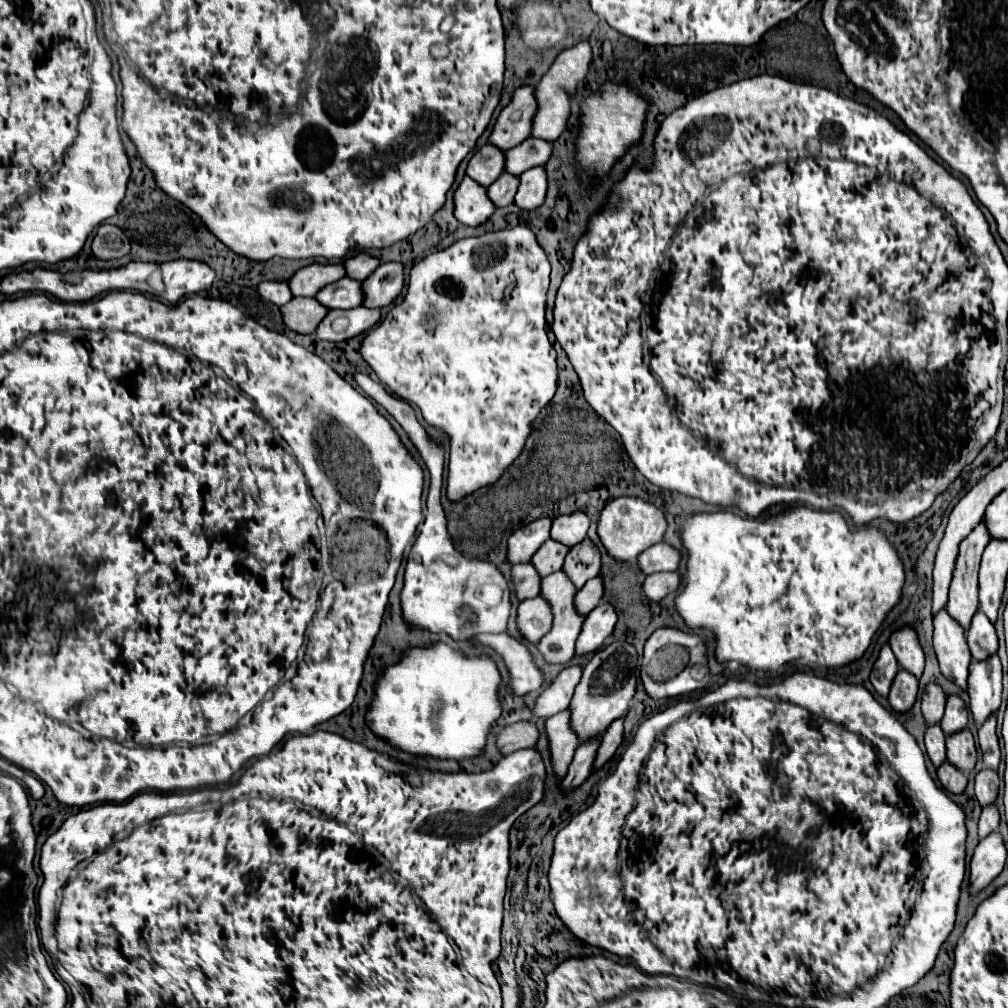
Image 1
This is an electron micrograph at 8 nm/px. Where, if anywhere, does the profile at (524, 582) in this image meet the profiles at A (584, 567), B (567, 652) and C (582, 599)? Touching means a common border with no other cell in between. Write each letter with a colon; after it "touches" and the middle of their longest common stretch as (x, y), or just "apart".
A: apart
B: touches (539, 586)
C: apart

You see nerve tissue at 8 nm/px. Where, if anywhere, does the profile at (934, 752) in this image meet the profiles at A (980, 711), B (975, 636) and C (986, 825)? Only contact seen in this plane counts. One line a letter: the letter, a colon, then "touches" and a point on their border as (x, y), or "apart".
A: apart
B: apart
C: apart

